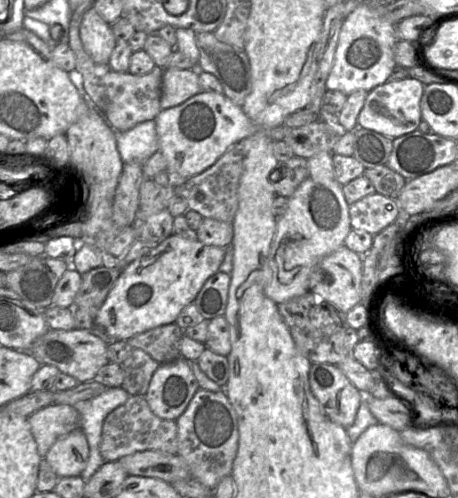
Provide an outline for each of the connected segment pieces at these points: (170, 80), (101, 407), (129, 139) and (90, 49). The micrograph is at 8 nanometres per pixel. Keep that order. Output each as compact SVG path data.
M197 65L193 69L164 69L161 86L161 109L184 103L202 91Z
M122 387L106 389L99 396L79 402L74 407L80 414L80 428L89 445L87 465L80 474L86 482L105 462L100 453L102 427L105 418L118 406L124 404L131 395Z
M155 120L137 124L132 129L117 133L117 148L123 163L144 163L158 151Z
M91 7L83 15L80 39L86 53L98 64L108 64L117 44L112 27Z

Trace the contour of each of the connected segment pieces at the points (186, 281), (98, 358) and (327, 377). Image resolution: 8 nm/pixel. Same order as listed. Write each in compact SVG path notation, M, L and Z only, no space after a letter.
M170 235L121 271L94 318L94 324L117 340L128 340L152 328L175 322L183 308L195 300L206 280L219 272L225 253L225 247Z
M78 328L73 330L49 329L33 342L29 348L29 353L41 364L55 366L60 372L74 377L79 383L83 383L93 380L99 370L109 363L107 349L108 344L90 330Z
M312 364L309 383L326 415L333 422L349 428L355 421L365 395L334 364Z

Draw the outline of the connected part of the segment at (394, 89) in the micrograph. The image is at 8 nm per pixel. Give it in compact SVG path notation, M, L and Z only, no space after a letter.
M407 77L401 80L387 81L375 87L368 92L364 106L358 115L357 126L392 139L418 130L422 120L420 100L424 86L419 80Z

